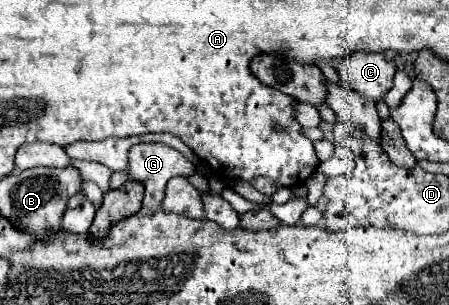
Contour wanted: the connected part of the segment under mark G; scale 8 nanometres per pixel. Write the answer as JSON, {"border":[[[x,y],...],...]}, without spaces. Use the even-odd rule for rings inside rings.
{"border":[[[137,144],[129,150],[129,176],[145,186],[143,210],[159,210],[165,186],[173,176],[195,174],[195,164],[165,144]]]}

